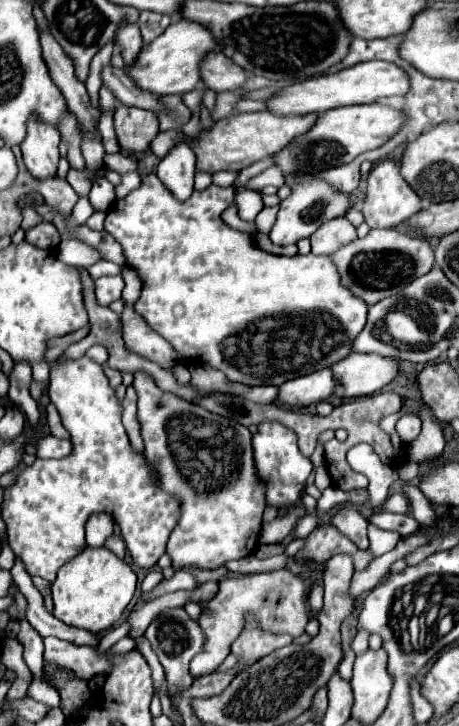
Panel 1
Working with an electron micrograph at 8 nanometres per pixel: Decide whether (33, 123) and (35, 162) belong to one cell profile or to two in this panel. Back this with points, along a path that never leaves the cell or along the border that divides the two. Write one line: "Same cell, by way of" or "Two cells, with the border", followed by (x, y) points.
Same cell, by way of (32, 143)

